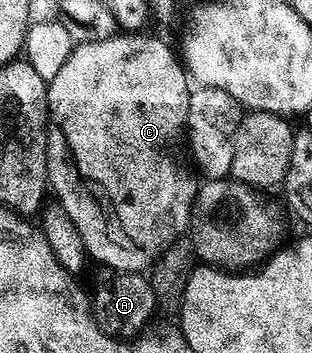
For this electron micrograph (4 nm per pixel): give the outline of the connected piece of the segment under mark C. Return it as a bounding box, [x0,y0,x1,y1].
[47,33,198,273]

